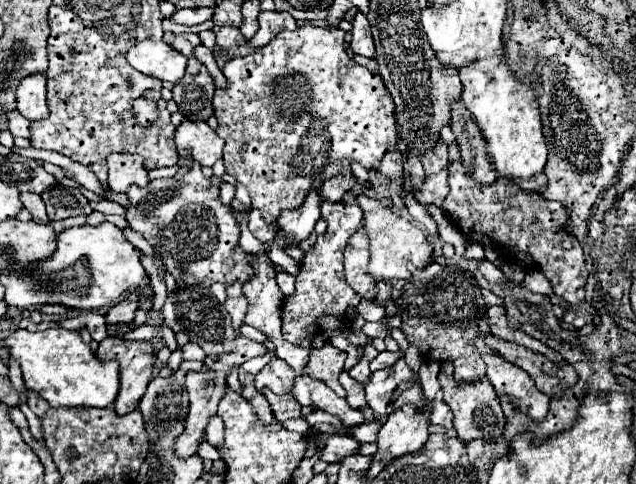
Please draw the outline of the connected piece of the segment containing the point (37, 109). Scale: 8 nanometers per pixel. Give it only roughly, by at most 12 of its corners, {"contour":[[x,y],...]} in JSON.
{"contour":[[45,77],[17,87],[17,111],[27,121],[49,117]]}

